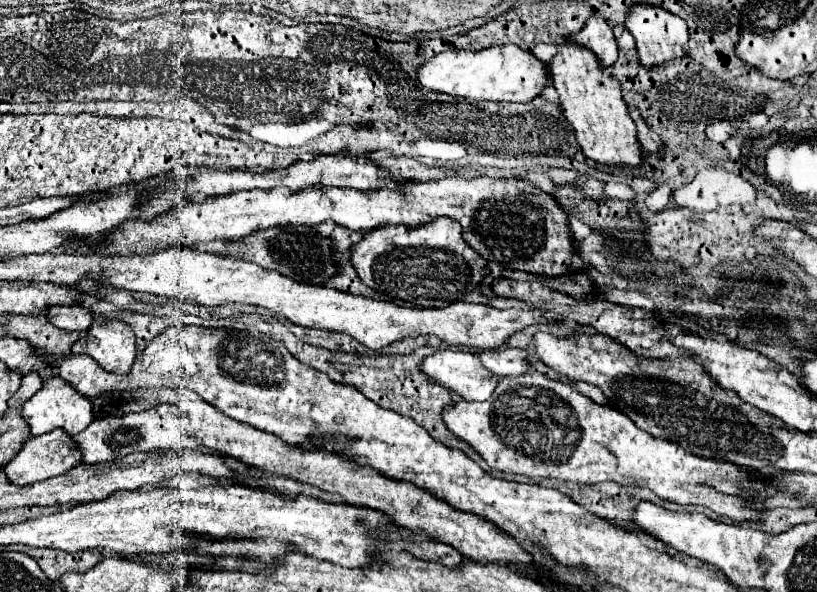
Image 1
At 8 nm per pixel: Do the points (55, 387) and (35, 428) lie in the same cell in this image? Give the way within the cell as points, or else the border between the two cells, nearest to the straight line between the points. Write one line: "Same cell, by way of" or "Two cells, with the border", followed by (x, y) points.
Same cell, by way of (38, 418)

